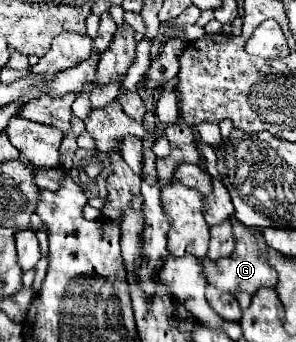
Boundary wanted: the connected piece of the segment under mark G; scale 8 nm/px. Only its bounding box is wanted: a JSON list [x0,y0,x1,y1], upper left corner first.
[203,215,277,295]

